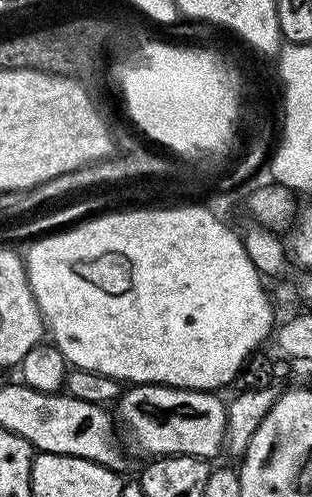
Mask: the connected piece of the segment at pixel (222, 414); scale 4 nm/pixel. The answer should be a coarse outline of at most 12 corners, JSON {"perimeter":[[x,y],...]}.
{"perimeter":[[128,387],[120,423],[147,456],[213,460],[227,434],[214,391]]}

